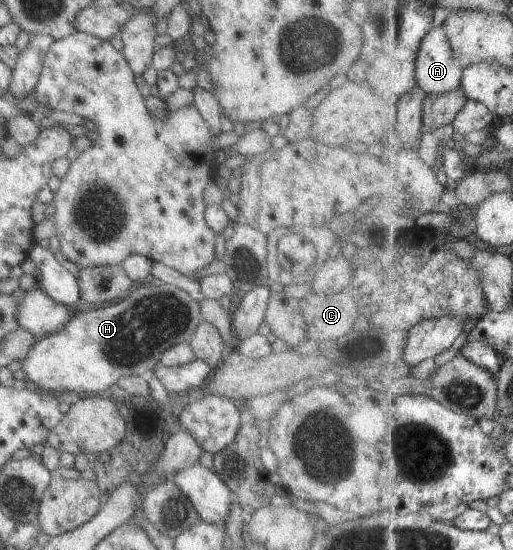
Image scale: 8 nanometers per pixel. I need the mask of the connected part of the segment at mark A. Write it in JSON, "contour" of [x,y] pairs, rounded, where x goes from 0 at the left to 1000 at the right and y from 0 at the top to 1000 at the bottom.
{"contour":[[[862,42],[821,80],[811,115],[813,149],[832,173],[867,171],[901,158],[904,125],[887,107],[873,56]]]}

